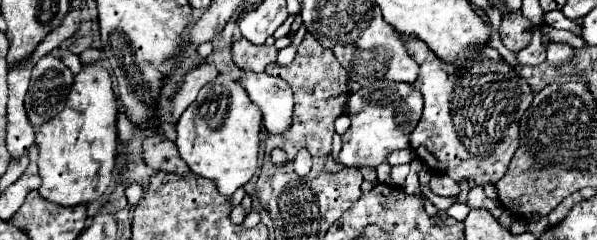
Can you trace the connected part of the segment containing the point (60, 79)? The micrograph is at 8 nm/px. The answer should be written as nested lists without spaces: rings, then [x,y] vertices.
[[[43,56],[31,74],[31,84],[25,96],[25,112],[33,126],[55,118],[67,102],[73,86],[71,70],[55,56]]]

